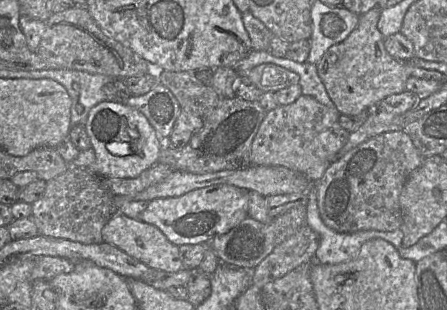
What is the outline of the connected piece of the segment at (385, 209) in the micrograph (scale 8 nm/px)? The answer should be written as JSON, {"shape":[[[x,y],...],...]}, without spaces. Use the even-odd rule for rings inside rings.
{"shape":[[[403,131],[374,136],[338,157],[315,184],[319,215],[323,223],[339,233],[400,229],[399,195],[409,174],[424,157]]]}

